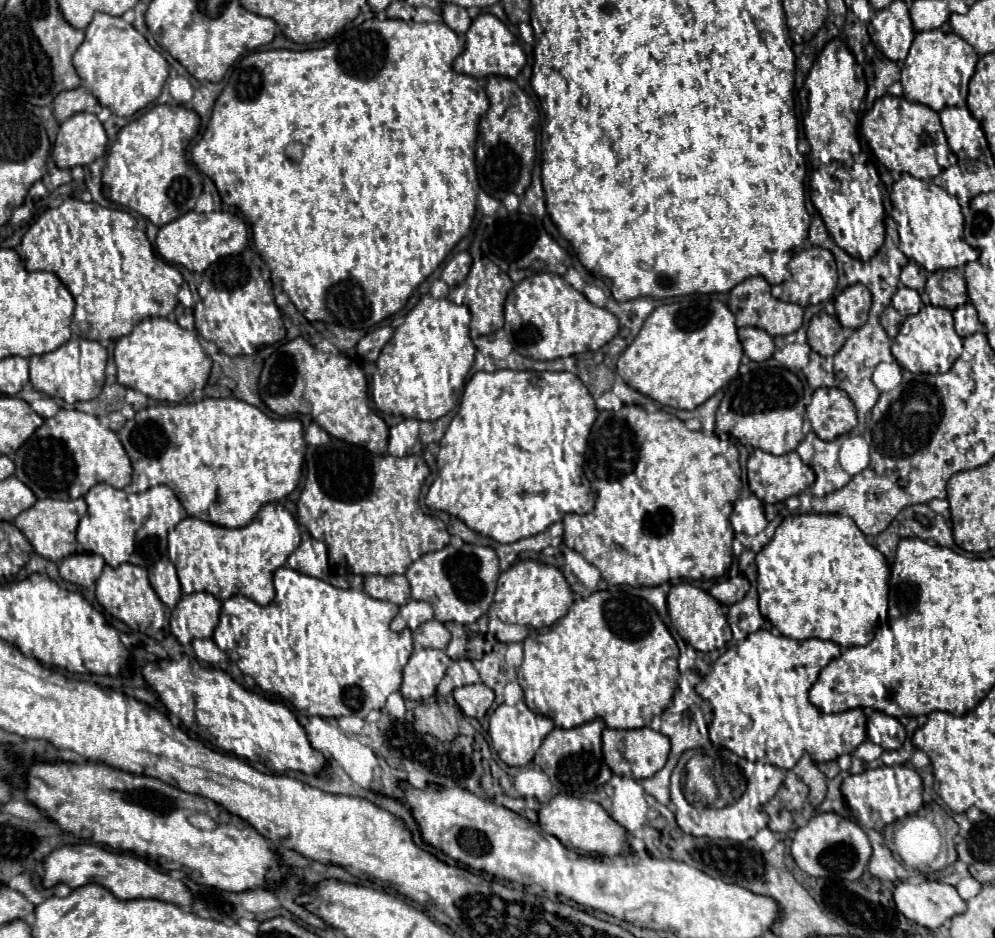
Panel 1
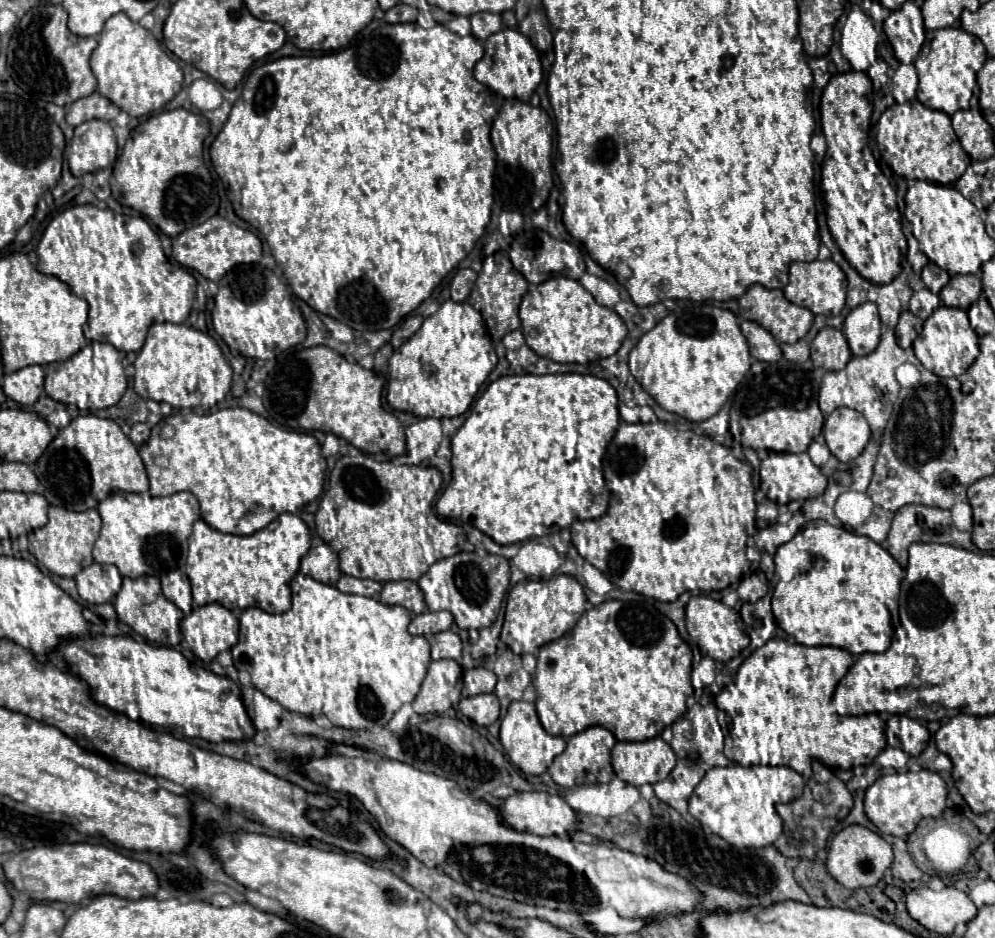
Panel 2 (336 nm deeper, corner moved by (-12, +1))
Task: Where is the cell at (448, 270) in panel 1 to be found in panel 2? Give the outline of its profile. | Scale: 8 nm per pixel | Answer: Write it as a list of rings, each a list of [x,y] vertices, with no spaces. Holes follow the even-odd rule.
[[[460,269],[452,279],[452,287],[450,287],[452,301],[466,301],[474,283],[476,283],[476,273],[472,269]]]

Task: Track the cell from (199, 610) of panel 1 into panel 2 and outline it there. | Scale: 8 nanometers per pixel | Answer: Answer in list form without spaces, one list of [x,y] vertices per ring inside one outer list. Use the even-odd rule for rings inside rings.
[[[210,603],[210,605],[202,605],[202,607],[194,607],[192,615],[188,615],[182,623],[180,623],[180,631],[186,639],[186,643],[190,645],[192,653],[204,661],[204,647],[208,651],[210,659],[216,659],[218,653],[230,649],[232,645],[236,645],[238,641],[238,619],[234,617],[232,611],[228,611],[226,607],[218,605],[218,603]]]

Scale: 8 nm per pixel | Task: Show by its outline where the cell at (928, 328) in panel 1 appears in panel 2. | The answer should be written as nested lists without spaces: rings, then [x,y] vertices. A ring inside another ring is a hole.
[[[940,305],[924,321],[924,329],[916,337],[912,349],[928,371],[936,373],[938,377],[956,377],[956,375],[962,375],[978,357],[978,335],[972,331],[968,313],[964,309]]]

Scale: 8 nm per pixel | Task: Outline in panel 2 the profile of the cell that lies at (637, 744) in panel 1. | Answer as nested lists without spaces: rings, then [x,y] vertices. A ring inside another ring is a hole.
[[[662,737],[640,743],[618,741],[612,749],[614,773],[634,787],[666,779],[674,765],[676,755],[672,747],[662,741]]]

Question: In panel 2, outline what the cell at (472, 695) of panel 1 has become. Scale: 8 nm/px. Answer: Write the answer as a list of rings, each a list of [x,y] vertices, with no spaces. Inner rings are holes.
[[[494,693],[460,699],[460,713],[480,727],[490,727],[500,715],[500,703]]]

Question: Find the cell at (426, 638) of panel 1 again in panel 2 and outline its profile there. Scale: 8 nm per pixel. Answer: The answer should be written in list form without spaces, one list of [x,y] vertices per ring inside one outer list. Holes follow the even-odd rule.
[[[442,631],[431,636],[427,636],[431,647],[431,659],[454,659],[460,661],[462,655],[462,641],[454,631]]]

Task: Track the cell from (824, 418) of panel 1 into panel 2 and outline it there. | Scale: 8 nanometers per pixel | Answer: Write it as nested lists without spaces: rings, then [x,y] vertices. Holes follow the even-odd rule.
[[[848,407],[832,411],[824,423],[822,433],[830,453],[842,463],[856,459],[870,441],[868,421],[864,415]]]

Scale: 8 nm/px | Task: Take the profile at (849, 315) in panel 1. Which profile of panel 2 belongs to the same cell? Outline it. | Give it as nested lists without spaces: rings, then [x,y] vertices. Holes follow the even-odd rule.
[[[864,303],[852,309],[844,321],[842,331],[854,357],[872,353],[880,341],[880,331],[882,331],[878,307],[874,303]]]

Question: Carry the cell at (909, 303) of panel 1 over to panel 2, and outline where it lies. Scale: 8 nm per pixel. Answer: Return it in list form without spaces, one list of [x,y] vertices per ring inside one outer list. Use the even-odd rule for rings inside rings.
[[[928,289],[916,291],[910,299],[910,311],[920,319],[928,319],[936,307],[940,307],[940,299]]]

